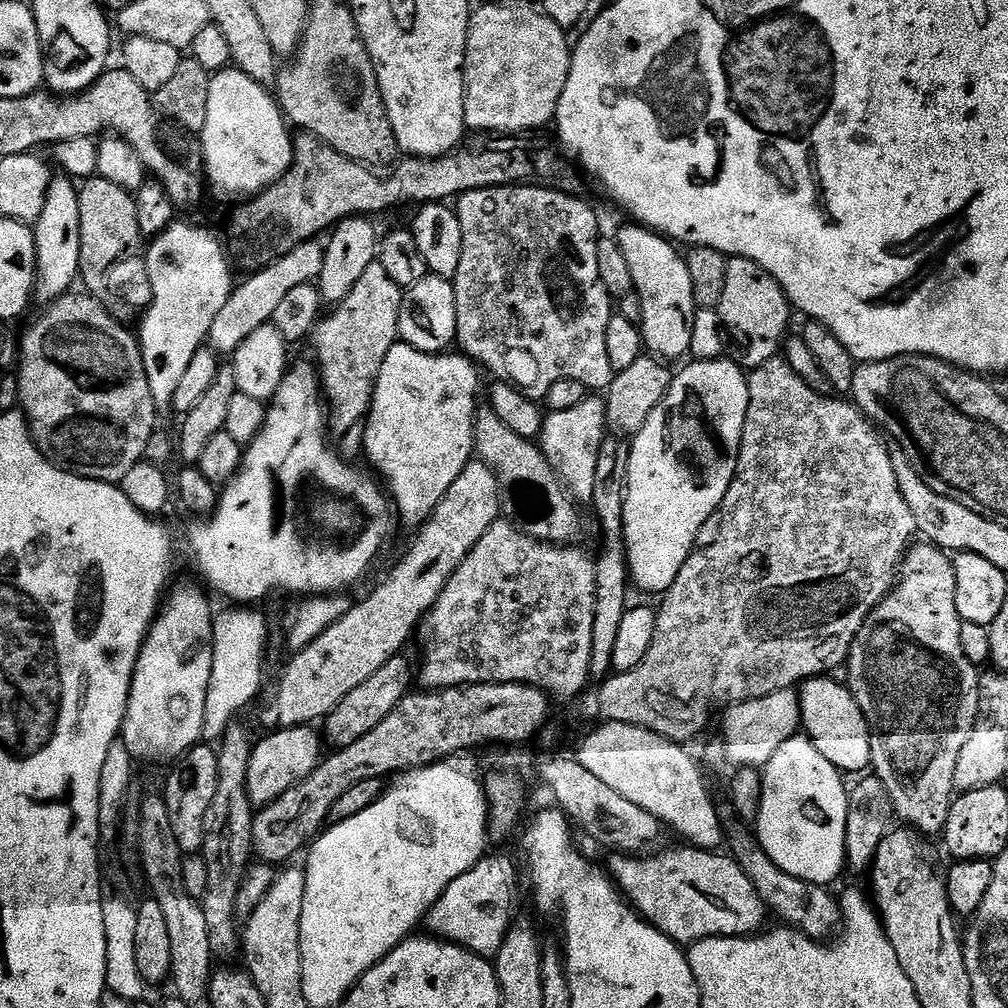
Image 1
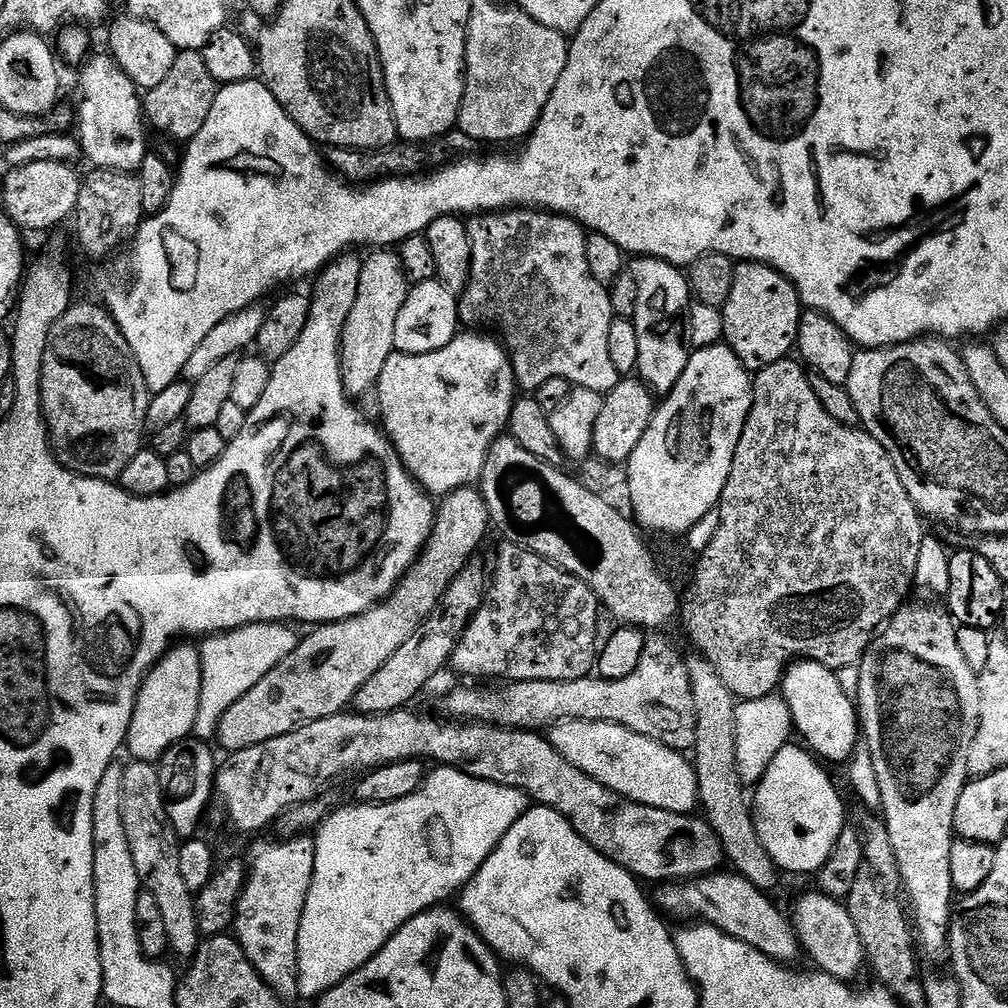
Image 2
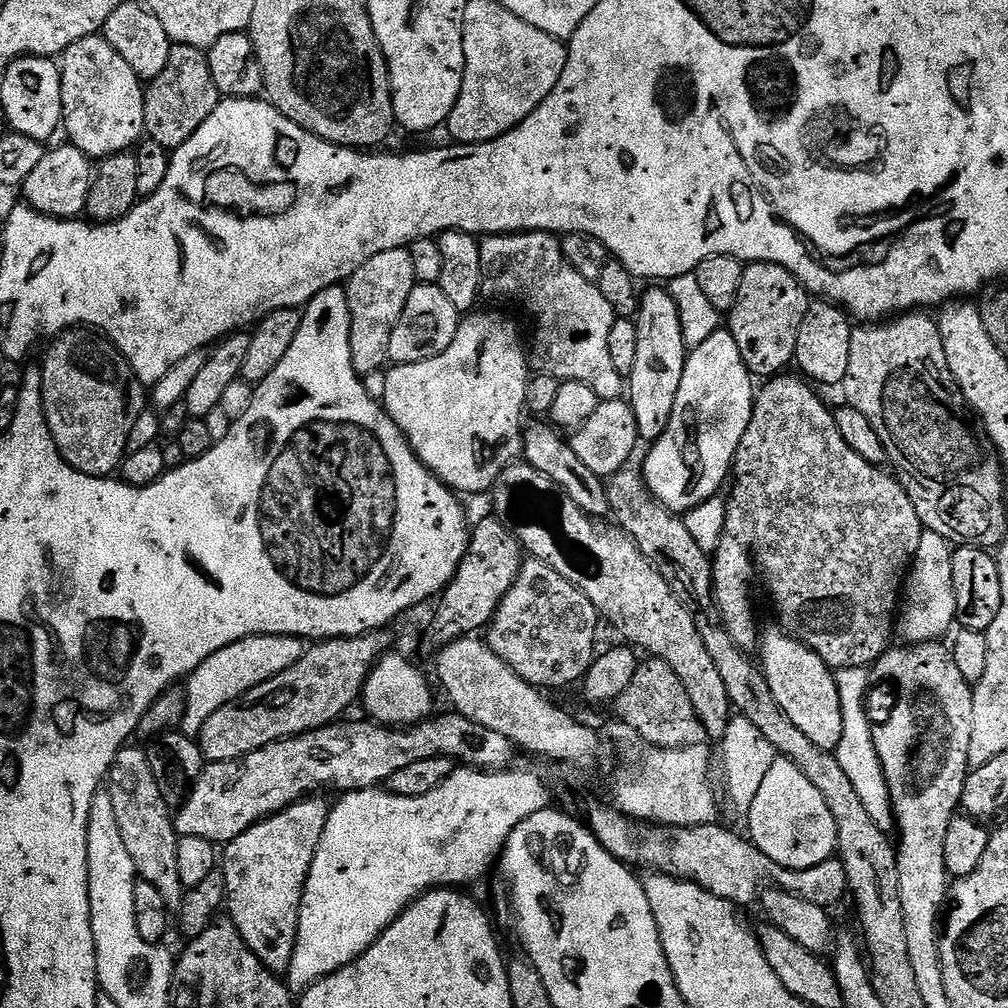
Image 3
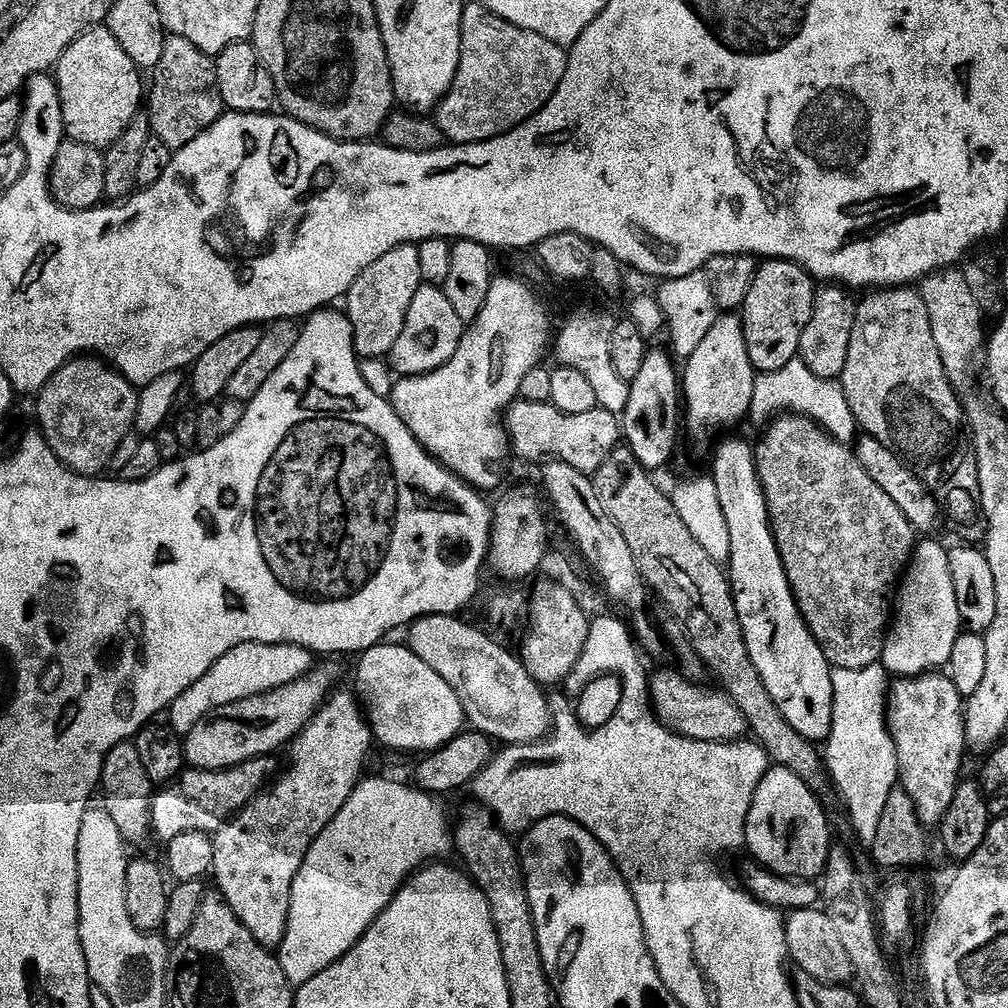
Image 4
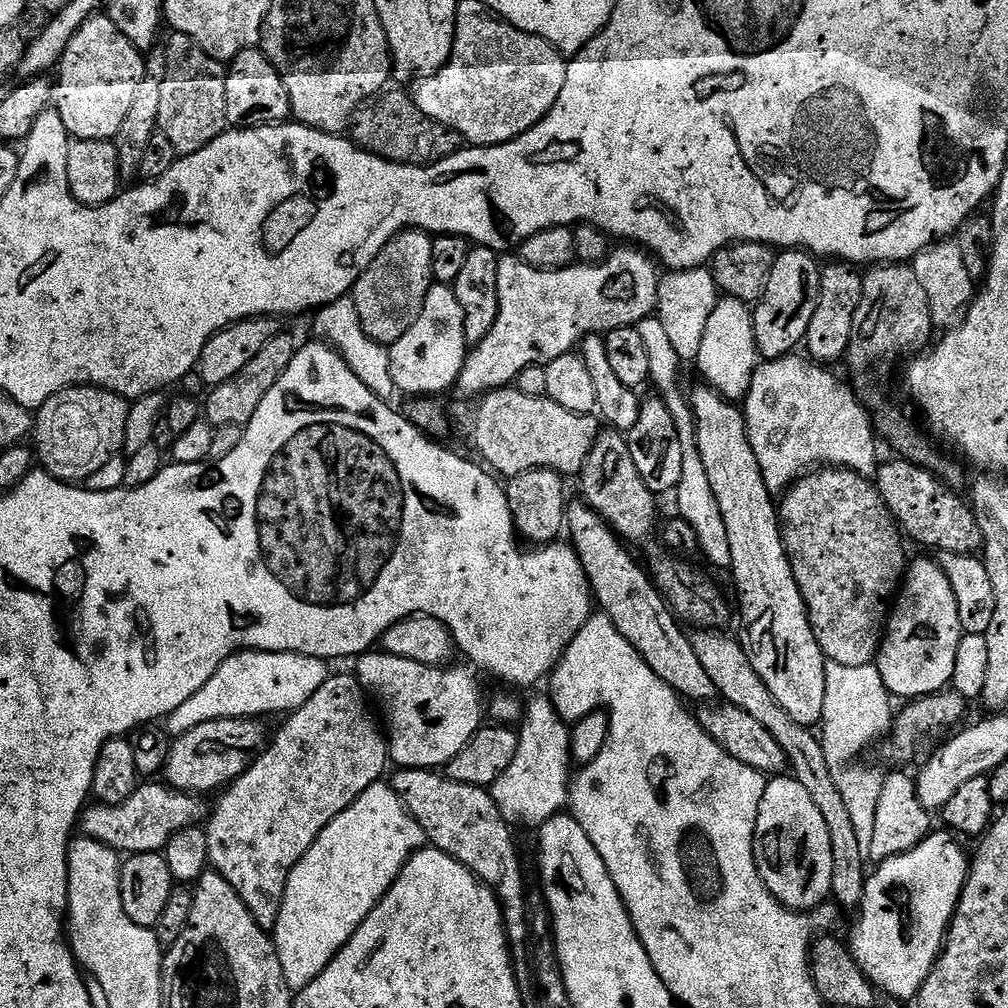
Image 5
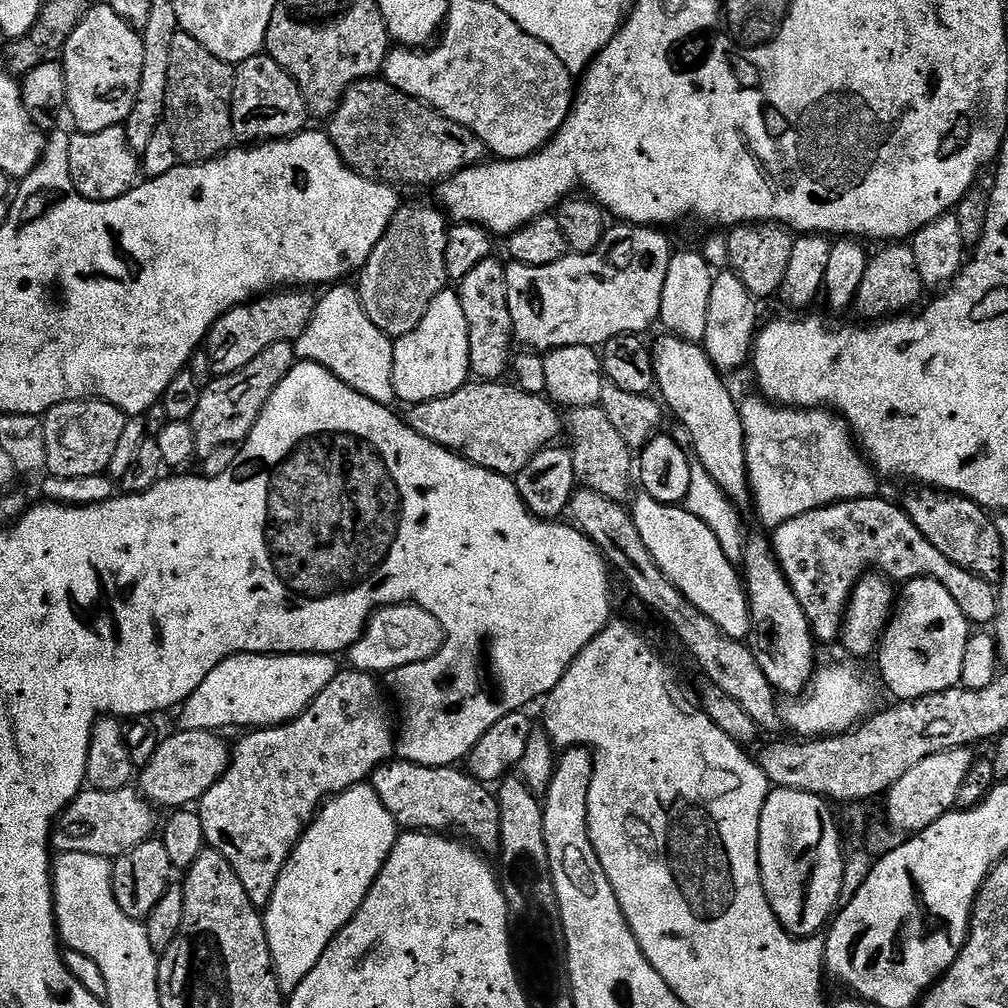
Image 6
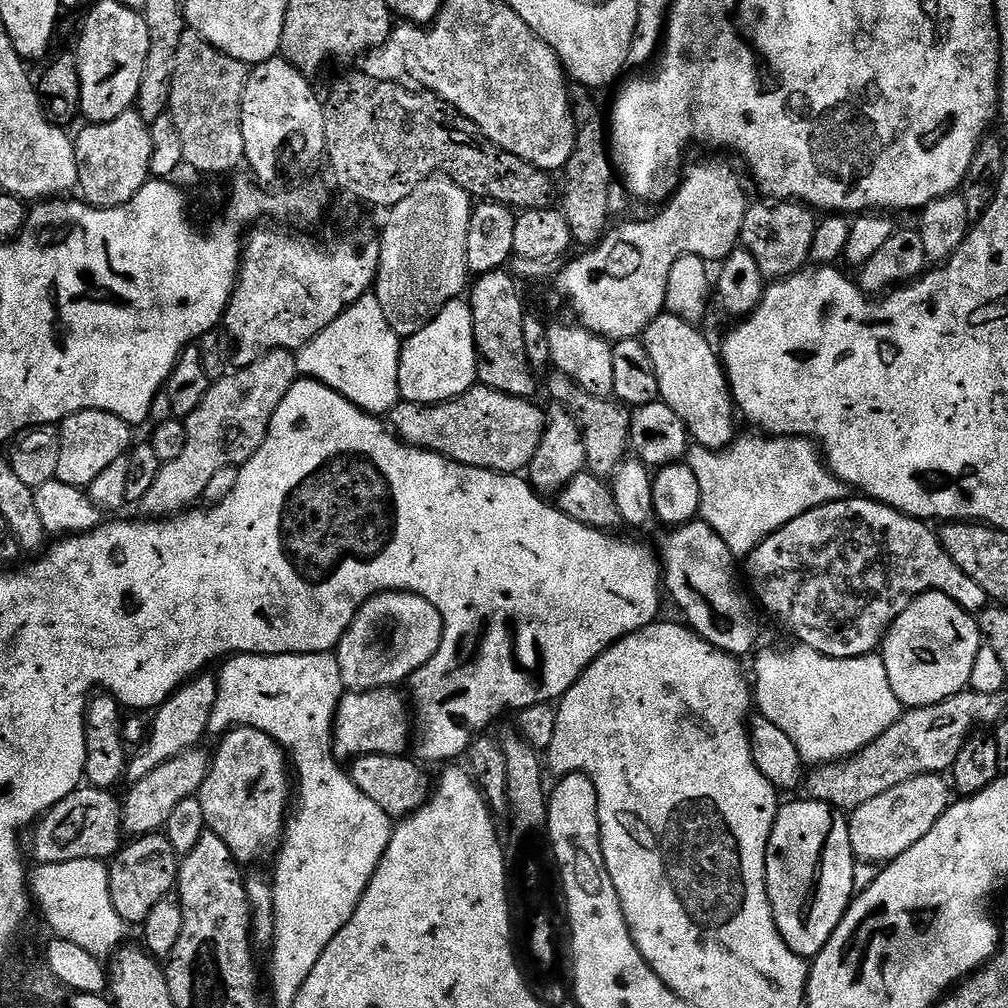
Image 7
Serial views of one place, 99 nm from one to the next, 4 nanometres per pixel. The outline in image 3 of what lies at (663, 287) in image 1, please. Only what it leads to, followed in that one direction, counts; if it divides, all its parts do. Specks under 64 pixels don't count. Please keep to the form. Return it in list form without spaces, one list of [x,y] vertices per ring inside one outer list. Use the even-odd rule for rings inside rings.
[[[663,287],[649,288],[652,289],[641,295],[640,306],[634,317],[638,330],[638,359],[634,361],[632,375],[626,380],[640,439],[644,442],[656,441],[668,429],[670,414],[674,414],[674,402],[678,398],[678,386],[682,386],[684,362],[690,351],[684,345],[682,318],[678,316],[674,298]]]

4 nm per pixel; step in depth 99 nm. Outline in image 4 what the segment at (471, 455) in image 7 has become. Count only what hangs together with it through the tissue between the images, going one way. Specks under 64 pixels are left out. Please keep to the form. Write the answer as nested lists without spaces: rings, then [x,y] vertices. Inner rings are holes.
[[[517,399],[506,413],[508,442],[517,457],[524,460],[547,461],[555,458],[574,466],[574,470],[594,474],[615,448],[622,444],[621,417],[610,414],[610,410],[595,408],[586,414],[566,414],[551,402],[526,402]]]

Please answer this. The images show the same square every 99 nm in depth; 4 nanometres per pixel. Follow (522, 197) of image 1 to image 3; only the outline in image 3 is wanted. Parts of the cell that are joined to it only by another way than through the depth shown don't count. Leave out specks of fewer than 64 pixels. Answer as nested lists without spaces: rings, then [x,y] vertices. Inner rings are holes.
[[[509,232],[503,236],[485,236],[480,240],[480,253],[482,254],[482,286],[480,287],[481,297],[489,296],[492,300],[505,300],[508,304],[517,304],[526,315],[532,319],[532,344],[530,340],[530,368],[533,373],[542,376],[555,376],[557,380],[563,382],[573,380],[574,382],[586,382],[590,390],[601,400],[619,400],[625,395],[626,380],[625,377],[614,370],[614,361],[610,358],[610,326],[618,319],[614,306],[602,298],[602,290],[598,290],[595,280],[582,278],[578,270],[570,266],[566,254],[562,250],[560,240],[551,232]]]

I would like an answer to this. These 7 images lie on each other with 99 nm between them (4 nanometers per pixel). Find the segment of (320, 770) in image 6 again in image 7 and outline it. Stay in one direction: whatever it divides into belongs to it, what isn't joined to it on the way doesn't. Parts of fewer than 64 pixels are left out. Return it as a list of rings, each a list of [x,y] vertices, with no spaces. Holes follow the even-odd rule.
[[[395,687],[375,688],[369,692],[348,690],[340,697],[340,705],[336,707],[336,723],[334,725],[334,752],[341,761],[348,762],[357,756],[369,756],[370,754],[402,756],[409,751],[410,704],[404,696],[405,701],[396,692],[399,691]],[[233,728],[223,733],[219,737],[219,740],[220,745],[216,748],[216,756],[214,752],[214,755],[211,757],[208,777],[202,782],[198,798],[202,802],[202,814],[204,815],[204,823],[207,831],[218,834],[218,838],[222,838],[222,842],[226,842],[226,846],[230,846],[232,857],[235,858],[237,864],[247,866],[247,864],[254,863],[255,860],[262,859],[263,856],[270,855],[269,857],[271,857],[282,843],[282,837],[286,827],[286,817],[290,812],[290,761],[284,749],[279,744],[274,743],[264,732],[259,732],[253,728]]]

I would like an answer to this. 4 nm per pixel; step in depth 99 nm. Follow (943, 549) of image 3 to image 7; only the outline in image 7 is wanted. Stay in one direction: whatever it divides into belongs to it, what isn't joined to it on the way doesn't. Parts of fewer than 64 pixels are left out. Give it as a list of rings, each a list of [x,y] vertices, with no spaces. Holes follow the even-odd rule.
[[[927,592],[910,602],[889,628],[882,655],[894,694],[898,694],[905,709],[910,709],[937,704],[965,691],[980,647],[982,637],[977,617],[962,610],[946,594]]]

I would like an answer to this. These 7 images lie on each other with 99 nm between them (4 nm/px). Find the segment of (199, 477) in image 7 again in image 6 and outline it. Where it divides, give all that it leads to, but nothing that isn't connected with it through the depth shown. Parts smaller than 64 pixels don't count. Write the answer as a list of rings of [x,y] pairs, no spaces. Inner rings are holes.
[[[278,342],[270,346],[270,350],[262,350],[250,366],[242,366],[229,376],[217,376],[203,385],[198,398],[198,410],[194,410],[190,421],[196,439],[196,450],[201,457],[208,456],[227,444],[241,445],[248,439],[250,430],[254,430],[254,422],[262,414],[270,394],[290,374],[290,370],[298,363],[295,347],[289,342]]]

